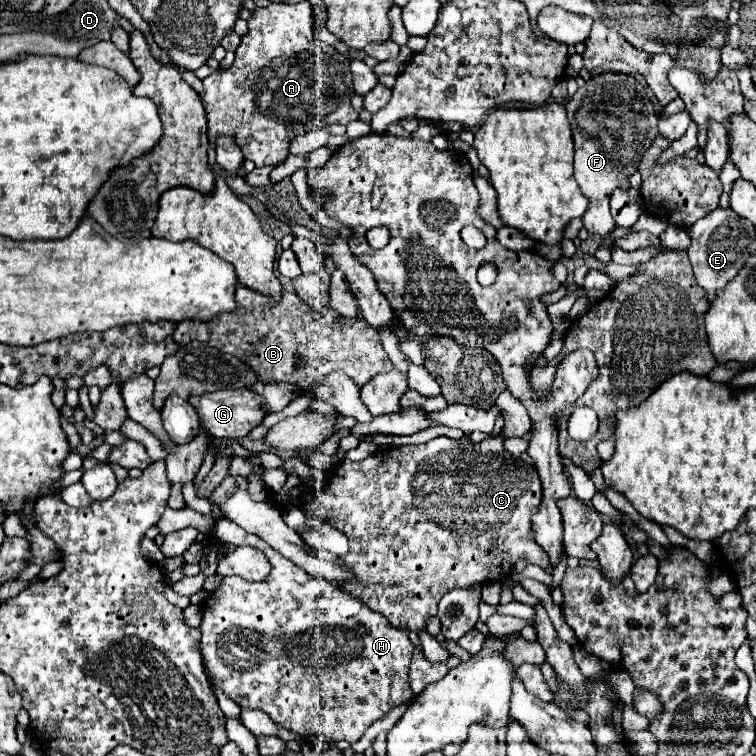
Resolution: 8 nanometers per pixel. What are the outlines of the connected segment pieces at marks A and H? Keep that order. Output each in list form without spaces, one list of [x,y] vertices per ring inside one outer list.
[[[308,1],[296,5],[270,3],[252,13],[248,21],[248,33],[242,37],[236,49],[236,61],[230,69],[218,69],[204,81],[204,107],[208,115],[208,135],[216,141],[220,135],[230,135],[244,153],[244,159],[264,165],[280,165],[288,157],[288,145],[294,137],[308,131],[328,127],[334,123],[348,125],[358,119],[350,99],[354,95],[350,61],[346,55],[324,45],[314,35],[314,13]]]
[[[218,521],[214,537],[232,545],[248,545],[260,549],[272,565],[268,579],[250,583],[242,577],[222,577],[220,585],[202,605],[200,651],[204,665],[218,689],[222,689],[238,707],[260,709],[270,719],[300,737],[324,737],[328,743],[348,741],[354,745],[364,731],[382,719],[392,707],[412,701],[414,693],[408,683],[408,665],[414,645],[406,631],[400,631],[368,609],[362,601],[336,589],[336,585],[316,579],[304,569],[292,565],[278,551],[268,547],[260,537],[248,535],[232,521]]]

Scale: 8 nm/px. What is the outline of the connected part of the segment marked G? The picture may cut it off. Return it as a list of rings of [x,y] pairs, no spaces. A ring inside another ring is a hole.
[[[226,389],[204,393],[200,397],[192,397],[190,405],[196,409],[202,427],[218,439],[240,439],[248,435],[254,427],[258,427],[268,415],[264,413],[264,401],[260,401],[260,397],[256,397],[256,393],[252,393],[250,389]]]

